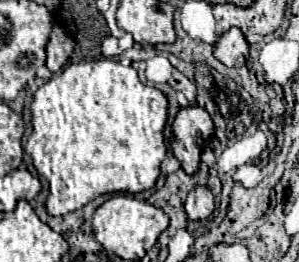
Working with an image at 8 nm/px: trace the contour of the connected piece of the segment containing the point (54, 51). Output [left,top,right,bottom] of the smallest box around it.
[46,26,74,72]

